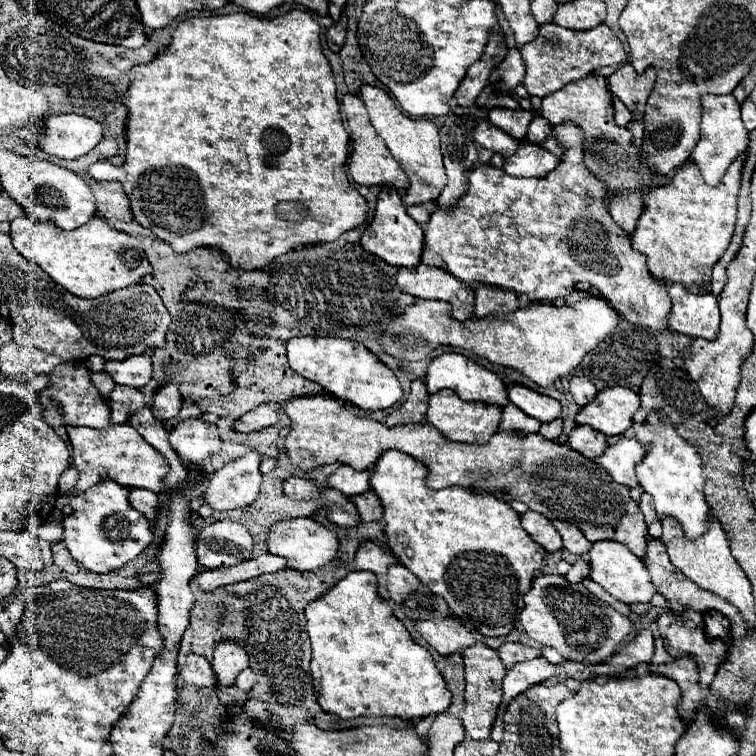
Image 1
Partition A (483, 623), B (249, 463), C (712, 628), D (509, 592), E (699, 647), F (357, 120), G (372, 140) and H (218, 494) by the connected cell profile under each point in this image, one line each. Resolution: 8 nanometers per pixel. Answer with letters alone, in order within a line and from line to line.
A D
B H
C
E
F G

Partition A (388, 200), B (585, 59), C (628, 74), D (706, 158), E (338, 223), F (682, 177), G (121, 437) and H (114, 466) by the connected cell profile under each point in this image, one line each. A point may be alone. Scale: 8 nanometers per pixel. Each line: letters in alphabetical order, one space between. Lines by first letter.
A
B
C
D
E
F
G H

